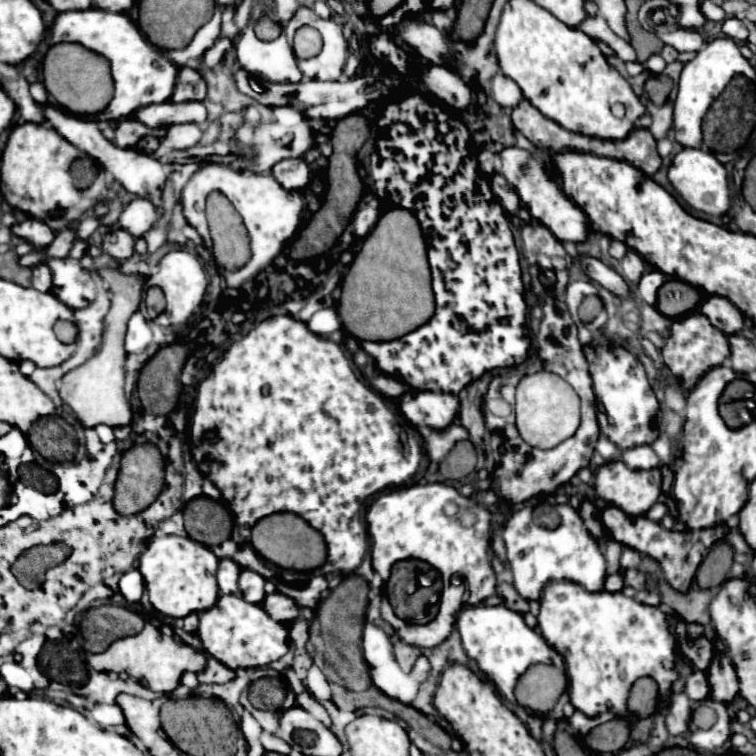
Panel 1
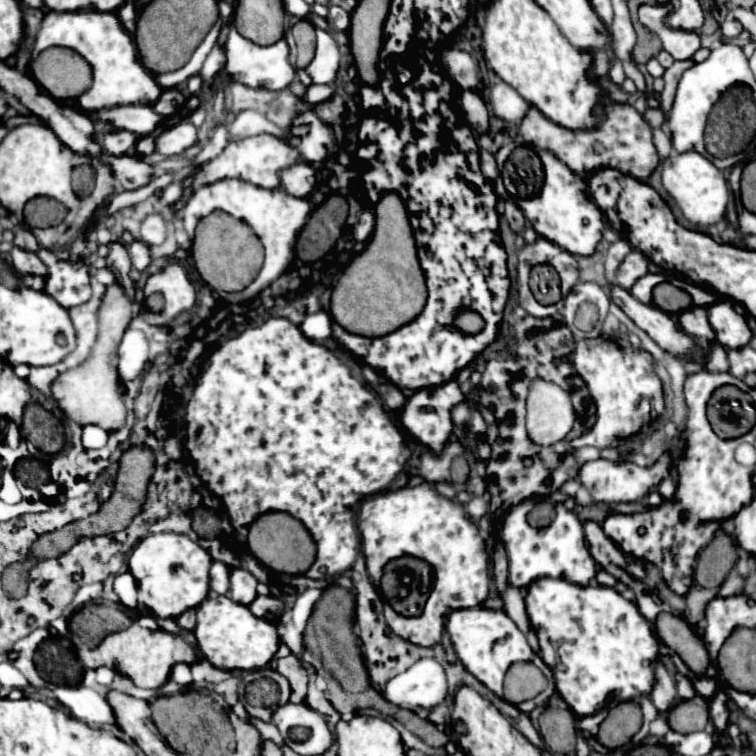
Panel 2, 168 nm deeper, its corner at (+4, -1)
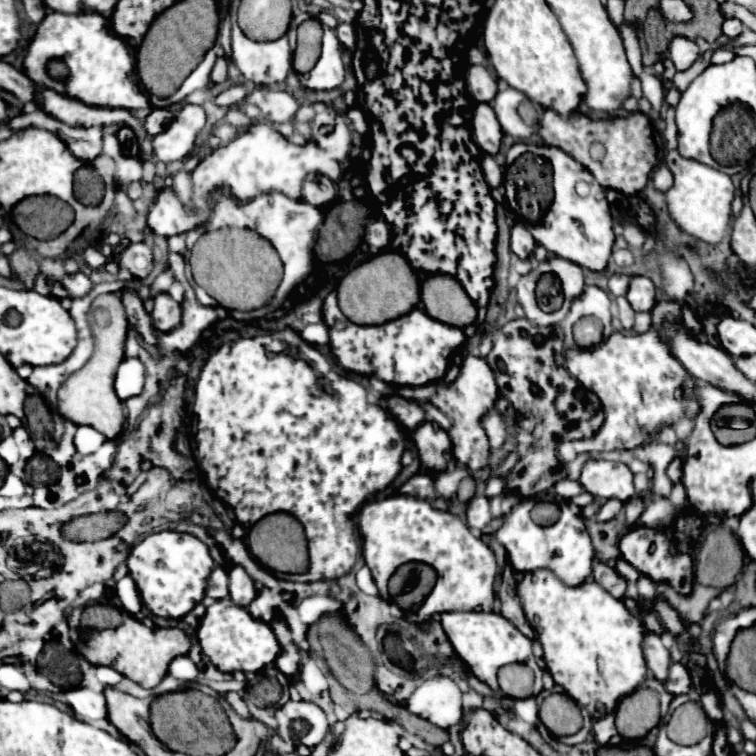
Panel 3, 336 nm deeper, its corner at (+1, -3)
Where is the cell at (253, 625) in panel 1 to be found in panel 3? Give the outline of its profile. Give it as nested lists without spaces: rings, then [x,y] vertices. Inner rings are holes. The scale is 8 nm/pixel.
[[[218,599],[206,609],[206,615],[198,627],[198,639],[204,655],[208,655],[208,659],[224,673],[260,671],[280,653],[280,643],[276,641],[272,627],[252,619],[244,607],[236,607],[230,599]]]

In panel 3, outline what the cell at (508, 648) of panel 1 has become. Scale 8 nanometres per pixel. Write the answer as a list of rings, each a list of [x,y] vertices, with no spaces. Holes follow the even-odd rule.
[[[466,611],[466,613],[442,613],[442,627],[456,651],[456,655],[466,663],[466,667],[490,689],[498,691],[498,669],[508,663],[524,663],[528,665],[536,675],[534,685],[534,697],[544,689],[542,677],[544,669],[538,667],[534,655],[532,655],[532,641],[522,635],[508,619],[504,619],[500,613],[482,613],[482,611]]]

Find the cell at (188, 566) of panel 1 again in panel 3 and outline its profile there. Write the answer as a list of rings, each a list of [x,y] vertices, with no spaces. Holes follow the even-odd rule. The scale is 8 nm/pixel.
[[[162,531],[148,535],[140,541],[128,557],[130,577],[136,581],[142,603],[158,617],[180,619],[190,613],[206,595],[208,577],[214,569],[214,561],[208,547],[190,533]]]

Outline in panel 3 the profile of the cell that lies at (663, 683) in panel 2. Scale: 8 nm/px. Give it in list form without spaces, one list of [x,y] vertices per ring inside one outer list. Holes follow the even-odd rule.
[[[650,633],[644,637],[644,657],[646,657],[646,665],[652,673],[652,677],[658,679],[660,683],[666,683],[672,659],[670,659],[668,649],[660,641],[660,635]]]

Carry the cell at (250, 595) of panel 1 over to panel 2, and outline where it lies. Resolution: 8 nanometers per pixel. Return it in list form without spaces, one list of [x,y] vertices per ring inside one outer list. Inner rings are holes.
[[[231,569],[231,579],[229,579],[229,597],[241,605],[249,605],[257,597],[257,579],[245,571],[245,569]]]

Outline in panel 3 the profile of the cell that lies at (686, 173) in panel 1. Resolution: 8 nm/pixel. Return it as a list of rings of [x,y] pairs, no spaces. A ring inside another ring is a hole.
[[[668,151],[664,163],[674,175],[674,185],[666,191],[666,201],[676,225],[706,243],[720,243],[730,223],[730,203],[736,191],[732,179],[696,159],[682,157],[678,151]]]

